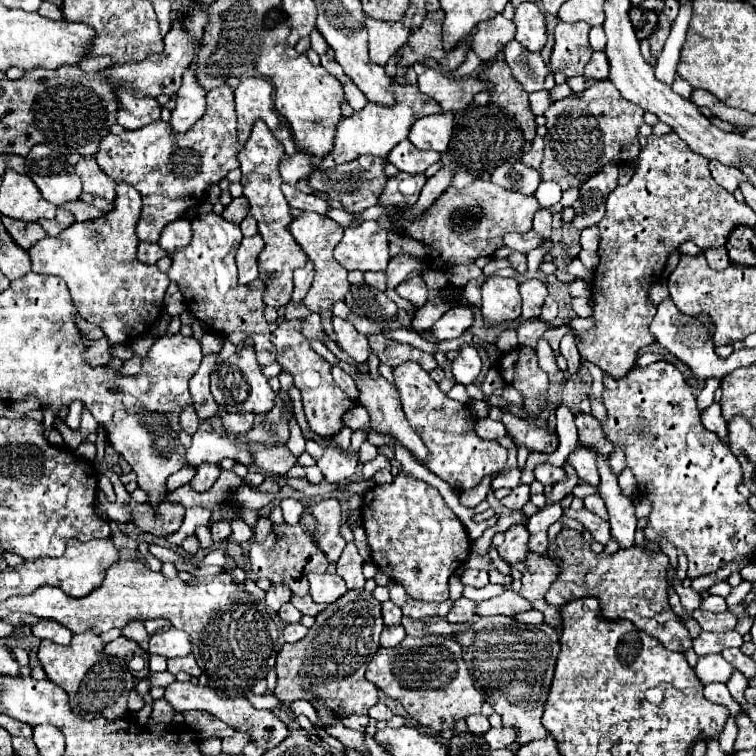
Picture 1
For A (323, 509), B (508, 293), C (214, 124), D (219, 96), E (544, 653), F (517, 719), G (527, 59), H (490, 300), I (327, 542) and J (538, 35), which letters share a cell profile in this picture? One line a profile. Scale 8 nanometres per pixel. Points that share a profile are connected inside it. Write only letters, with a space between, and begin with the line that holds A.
A I
B H
C D
E F
G
J

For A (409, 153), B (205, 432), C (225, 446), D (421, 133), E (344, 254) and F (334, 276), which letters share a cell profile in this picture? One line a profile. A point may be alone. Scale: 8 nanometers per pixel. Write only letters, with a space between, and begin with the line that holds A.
A
B C
D
E
F

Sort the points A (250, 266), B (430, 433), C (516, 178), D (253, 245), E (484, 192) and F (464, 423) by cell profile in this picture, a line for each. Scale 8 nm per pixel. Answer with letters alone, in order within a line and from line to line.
A D
B F
C
E

